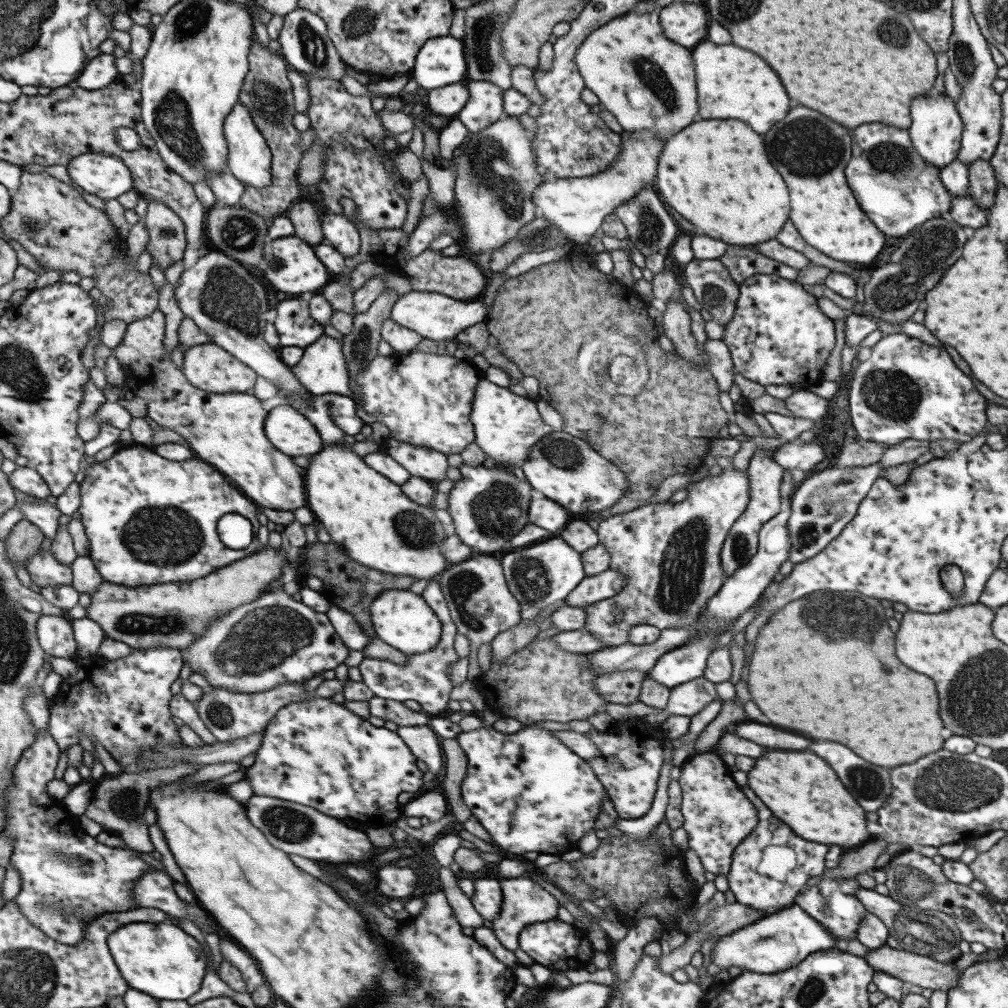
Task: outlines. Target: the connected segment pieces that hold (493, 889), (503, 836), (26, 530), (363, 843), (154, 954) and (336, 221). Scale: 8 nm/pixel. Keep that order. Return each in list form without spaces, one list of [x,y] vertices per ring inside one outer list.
[[[476,879],[473,883],[473,894],[470,898],[472,907],[484,918],[490,922],[498,917],[496,914],[500,911],[502,901],[501,889],[498,880],[495,879]]]
[[[532,723],[522,725],[519,731],[507,735],[491,726],[479,726],[461,730],[455,740],[463,749],[467,762],[460,786],[463,804],[485,828],[497,848],[505,850],[508,856],[520,858],[523,852],[559,856],[567,850],[577,849],[579,838],[588,830],[593,830],[593,819],[606,797],[605,789],[586,761],[561,744],[551,731]]]
[[[24,518],[19,520],[15,526],[11,527],[7,538],[5,538],[5,557],[13,565],[21,565],[25,568],[25,563],[37,553],[44,537],[39,528],[31,524]]]
[[[253,795],[245,802],[247,818],[257,826],[271,846],[277,846],[285,854],[297,854],[309,860],[327,860],[327,862],[365,862],[373,854],[373,846],[363,832],[343,826],[339,820],[329,818],[313,808],[297,806],[293,802],[277,800],[265,795]]]
[[[139,921],[125,924],[107,936],[106,945],[128,986],[158,1002],[185,1001],[197,992],[205,974],[205,954],[197,940],[171,924]]]
[[[325,211],[319,217],[324,241],[342,254],[345,259],[353,256],[359,250],[358,230],[345,215]]]

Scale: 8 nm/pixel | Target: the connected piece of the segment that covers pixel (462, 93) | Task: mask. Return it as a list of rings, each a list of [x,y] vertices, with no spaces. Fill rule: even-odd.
[[[457,82],[427,92],[427,109],[433,115],[443,118],[454,118],[467,102],[467,86],[465,82]]]

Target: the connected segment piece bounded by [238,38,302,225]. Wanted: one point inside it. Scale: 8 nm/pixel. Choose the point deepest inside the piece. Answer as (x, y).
(266, 93)

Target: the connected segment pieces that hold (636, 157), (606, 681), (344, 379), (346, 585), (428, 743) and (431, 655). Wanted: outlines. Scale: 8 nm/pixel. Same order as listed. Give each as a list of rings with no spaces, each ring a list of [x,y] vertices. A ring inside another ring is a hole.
[[[623,131],[620,134],[620,149],[610,167],[599,174],[581,178],[561,178],[555,182],[541,182],[532,193],[534,216],[541,215],[556,226],[573,244],[593,243],[592,236],[599,231],[600,224],[620,204],[633,198],[643,187],[653,187],[657,158],[661,154],[664,140],[651,131]]]
[[[637,670],[603,674],[592,680],[592,688],[606,702],[629,705],[638,701],[640,684],[645,675]]]
[[[323,334],[315,342],[302,348],[303,352],[297,364],[289,367],[293,376],[309,394],[352,396],[341,345],[336,338]]]
[[[317,541],[313,544],[304,545],[299,550],[297,563],[301,574],[304,576],[316,576],[323,582],[320,594],[327,600],[327,603],[348,612],[369,638],[374,636],[369,607],[371,602],[379,595],[379,592],[406,590],[416,580],[413,577],[391,576],[391,574],[383,574],[381,571],[369,570],[365,566],[359,566],[357,562],[349,560],[349,556],[333,542],[321,544],[321,542]]]
[[[428,725],[421,726],[399,726],[395,733],[407,746],[407,749],[426,764],[427,770],[422,773],[422,786],[418,788],[417,794],[427,792],[433,785],[435,774],[441,768],[441,757],[439,752],[439,738],[433,733]]]
[[[435,580],[429,581],[429,586],[423,589],[423,594],[419,595],[425,600],[425,604],[433,609],[440,622],[440,639],[437,641],[436,647],[421,654],[405,654],[405,665],[397,665],[382,659],[364,658],[357,666],[362,676],[361,682],[365,683],[365,686],[371,690],[375,697],[401,703],[414,700],[428,714],[438,714],[446,708],[452,686],[445,671],[449,669],[449,665],[458,662],[453,646],[457,633],[456,626],[451,620],[437,584],[438,582]]]

